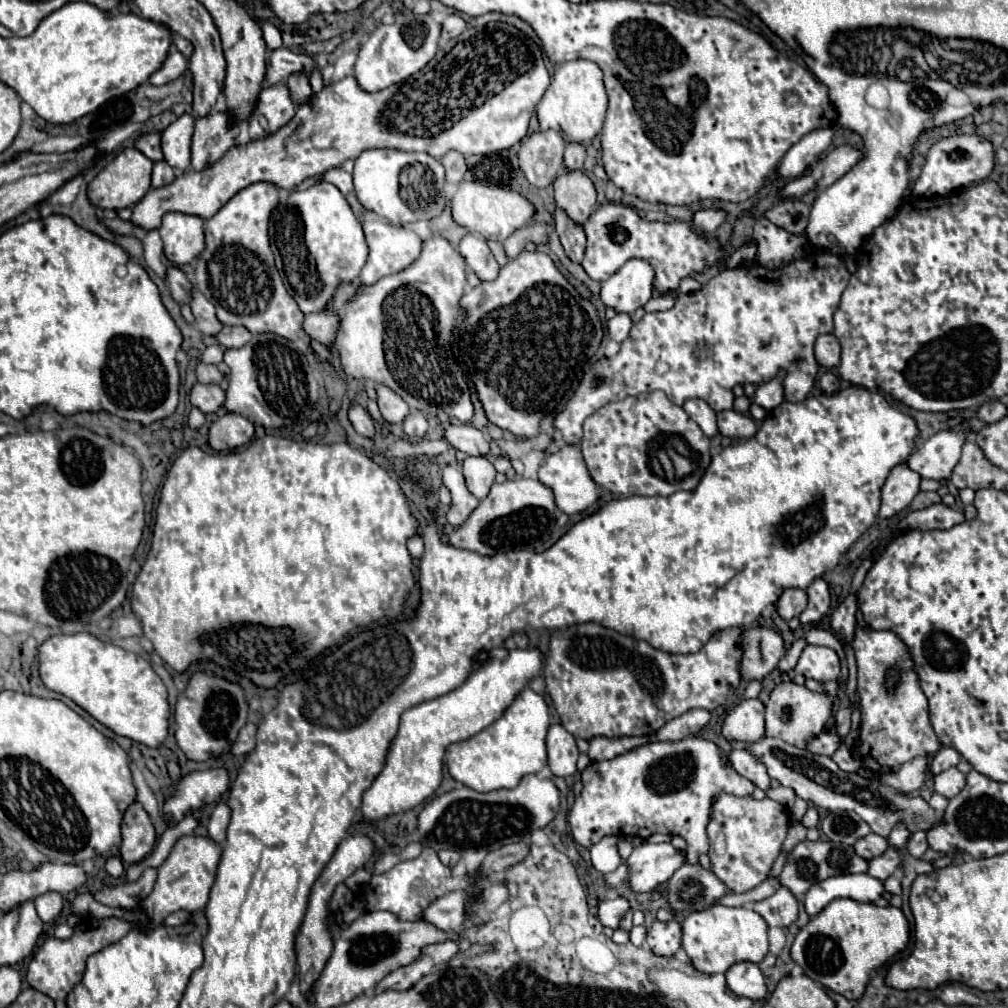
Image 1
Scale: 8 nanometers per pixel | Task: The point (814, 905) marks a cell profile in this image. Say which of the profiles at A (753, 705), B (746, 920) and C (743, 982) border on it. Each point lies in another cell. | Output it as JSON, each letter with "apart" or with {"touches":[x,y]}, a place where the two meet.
{"A":"apart","B":"apart","C":"apart"}

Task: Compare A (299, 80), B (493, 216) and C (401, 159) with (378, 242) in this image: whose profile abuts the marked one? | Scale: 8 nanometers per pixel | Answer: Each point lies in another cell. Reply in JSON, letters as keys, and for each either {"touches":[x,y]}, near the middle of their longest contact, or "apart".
{"A":"apart","B":"apart","C":{"touches":[380,217]}}

